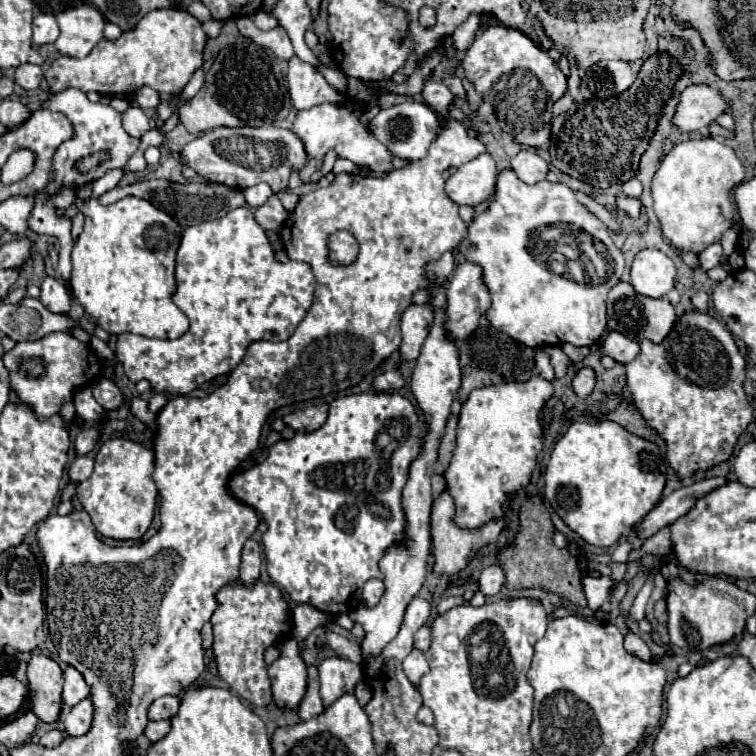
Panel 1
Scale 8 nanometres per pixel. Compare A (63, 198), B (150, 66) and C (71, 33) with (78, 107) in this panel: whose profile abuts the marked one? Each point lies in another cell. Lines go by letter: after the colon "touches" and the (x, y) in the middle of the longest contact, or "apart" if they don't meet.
A: touches (62, 188)
B: touches (71, 87)
C: apart

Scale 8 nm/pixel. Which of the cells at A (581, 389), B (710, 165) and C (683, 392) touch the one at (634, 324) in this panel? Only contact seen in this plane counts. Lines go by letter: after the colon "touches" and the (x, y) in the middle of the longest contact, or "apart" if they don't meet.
A: apart
B: apart
C: touches (664, 338)

